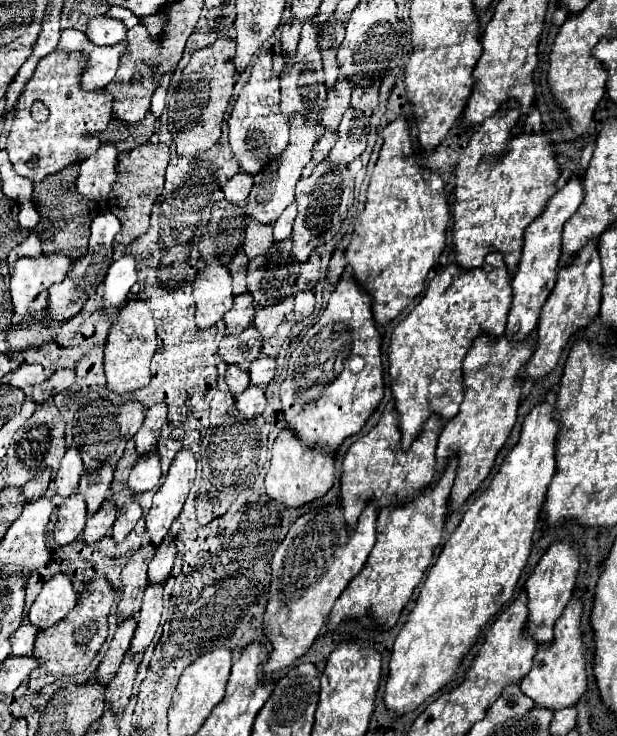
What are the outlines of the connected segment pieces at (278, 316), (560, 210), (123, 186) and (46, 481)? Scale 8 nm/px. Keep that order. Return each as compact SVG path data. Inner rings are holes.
M289 296L285 302L277 304L277 306L261 308L261 310L255 312L253 324L255 324L255 328L257 328L265 338L269 338L269 336L277 330L277 326L284 321L285 316L293 310L294 300L291 300L293 297L294 296Z
M571 178L555 196L549 200L545 212L529 224L525 230L525 244L521 252L521 260L517 266L517 272L513 276L511 288L513 288L513 300L507 314L507 328L505 336L513 336L513 340L525 340L529 334L537 328L539 312L549 298L555 280L557 280L557 262L561 258L561 232L563 224L577 212L579 204L583 200L583 182L581 178Z
M145 142L129 152L117 152L117 180L109 194L109 210L119 218L121 232L117 234L119 244L131 244L135 238L147 232L151 206L163 192L165 168L169 164L169 146L161 142Z
M45 468L45 470L42 470L37 474L37 476L29 480L24 485L23 488L26 502L30 503L41 497L48 489L51 481L52 481L51 468Z

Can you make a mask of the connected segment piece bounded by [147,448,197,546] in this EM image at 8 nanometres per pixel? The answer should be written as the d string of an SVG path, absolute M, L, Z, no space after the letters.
M189 448L177 452L165 482L153 496L153 506L147 512L147 532L151 534L153 544L161 544L163 536L171 528L173 520L179 516L189 488L195 480L195 456Z

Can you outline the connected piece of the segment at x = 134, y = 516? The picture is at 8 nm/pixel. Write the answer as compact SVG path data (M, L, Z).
M131 502L131 504L123 506L117 514L115 524L113 524L113 540L115 542L125 540L125 536L133 530L133 526L137 524L139 518L141 518L141 506L137 502Z

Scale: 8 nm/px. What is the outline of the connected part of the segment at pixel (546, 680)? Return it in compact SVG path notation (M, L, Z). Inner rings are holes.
M579 594L571 598L563 616L555 624L555 642L549 648L537 648L533 668L519 684L521 692L529 696L537 708L549 708L553 712L561 708L575 706L577 700L587 690L587 674L585 674L585 644L581 636L581 600Z

